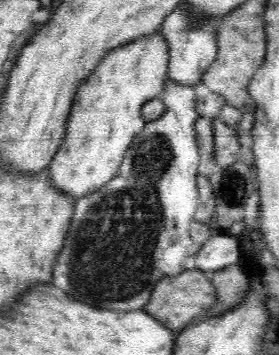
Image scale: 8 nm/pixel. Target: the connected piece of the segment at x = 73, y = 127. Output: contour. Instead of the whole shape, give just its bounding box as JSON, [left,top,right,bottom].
[49,29,170,202]

